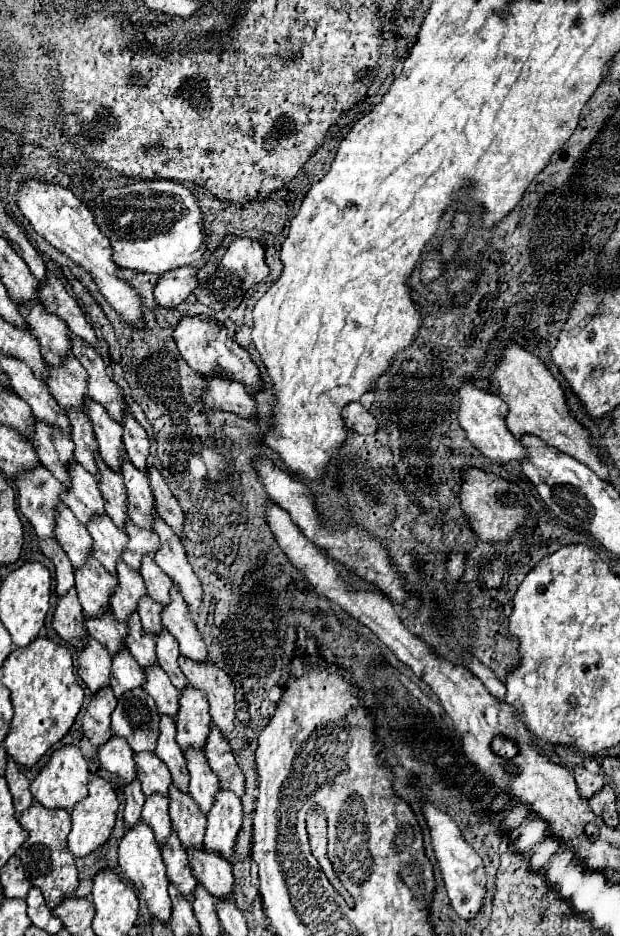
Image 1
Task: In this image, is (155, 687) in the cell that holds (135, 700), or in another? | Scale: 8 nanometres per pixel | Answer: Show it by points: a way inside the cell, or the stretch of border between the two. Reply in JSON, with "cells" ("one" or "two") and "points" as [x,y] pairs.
{"cells":"two","points":[[143,688],[145,689],[145,692],[149,694],[149,696],[153,698],[153,700],[155,701],[155,704],[159,709],[160,715]]}

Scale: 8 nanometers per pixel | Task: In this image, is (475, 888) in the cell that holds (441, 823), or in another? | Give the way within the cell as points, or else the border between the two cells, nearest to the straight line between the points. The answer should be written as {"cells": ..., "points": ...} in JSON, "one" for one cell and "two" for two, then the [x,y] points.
{"cells":"one","points":[[455,878]]}

